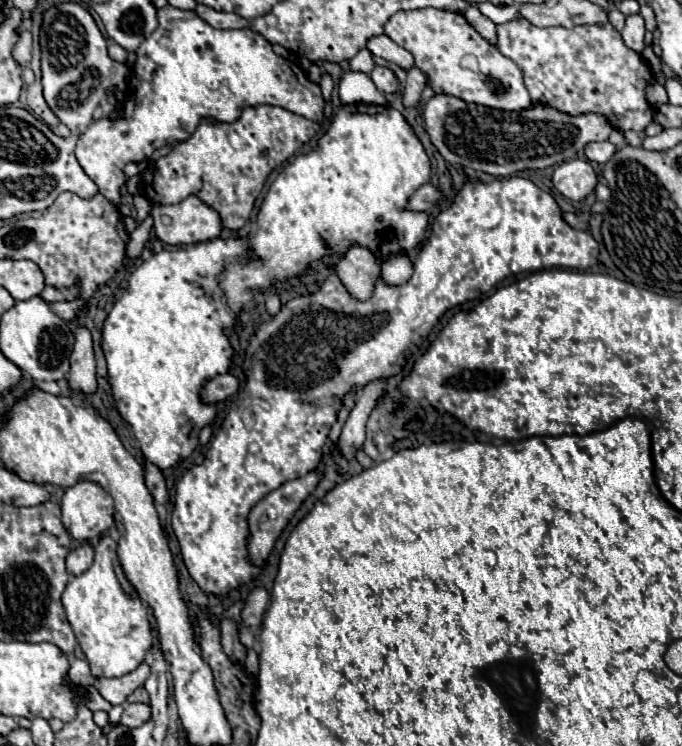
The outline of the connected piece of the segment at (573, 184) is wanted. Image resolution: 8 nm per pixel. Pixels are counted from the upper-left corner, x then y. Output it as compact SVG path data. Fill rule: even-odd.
M572 159L555 168L553 184L565 198L583 200L593 192L597 176L587 160Z

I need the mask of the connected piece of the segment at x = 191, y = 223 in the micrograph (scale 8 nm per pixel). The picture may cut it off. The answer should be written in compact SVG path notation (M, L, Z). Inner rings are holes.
M189 196L175 206L155 204L151 216L157 238L165 244L205 242L217 238L223 230L221 216L197 196Z

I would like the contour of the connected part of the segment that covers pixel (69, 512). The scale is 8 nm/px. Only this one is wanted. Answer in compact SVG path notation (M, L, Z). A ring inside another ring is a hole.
M77 482L61 498L61 522L77 542L93 542L113 526L113 500L99 484Z

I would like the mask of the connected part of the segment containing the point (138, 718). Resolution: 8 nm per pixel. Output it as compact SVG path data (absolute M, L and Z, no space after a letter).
M137 702L137 704L125 704L123 716L121 716L121 724L129 726L129 728L137 728L141 724L145 724L151 718L151 708L149 704Z

